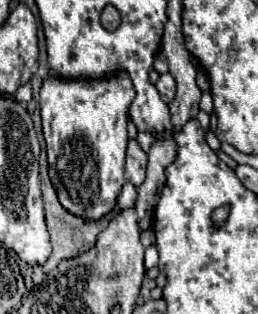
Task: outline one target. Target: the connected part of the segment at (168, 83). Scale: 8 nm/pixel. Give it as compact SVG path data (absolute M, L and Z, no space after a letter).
M162 74L160 80L156 82L156 88L158 88L158 92L160 92L160 98L162 98L166 104L170 104L170 102L174 100L176 82L174 82L174 78L172 78L170 74Z

